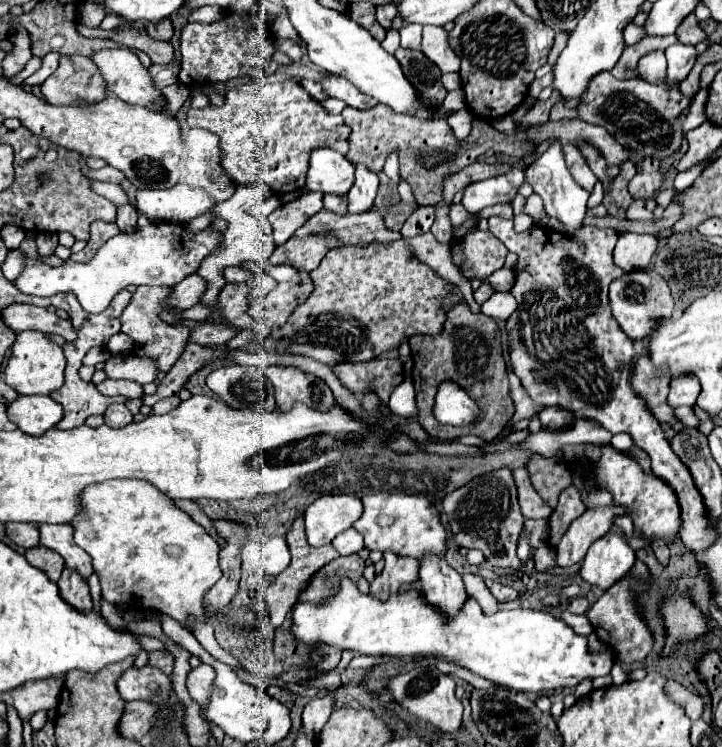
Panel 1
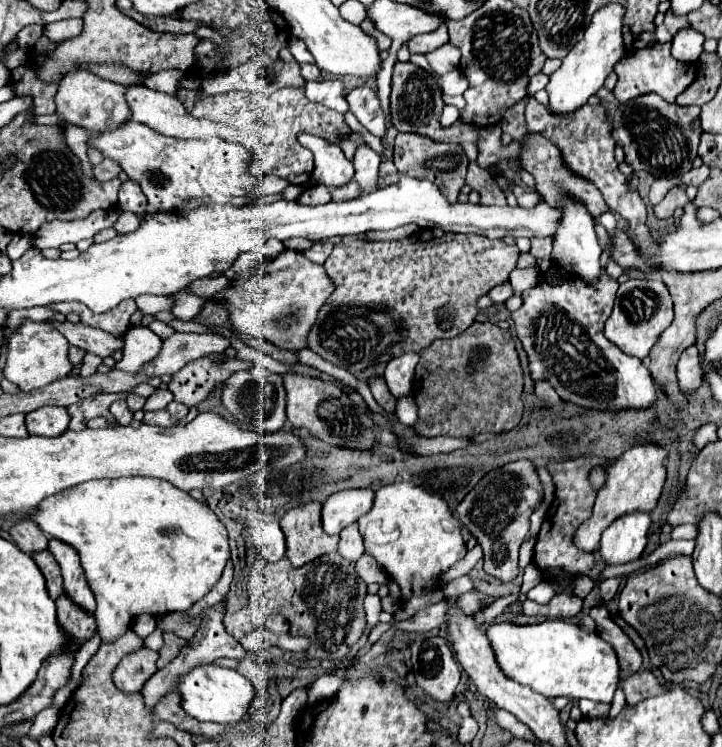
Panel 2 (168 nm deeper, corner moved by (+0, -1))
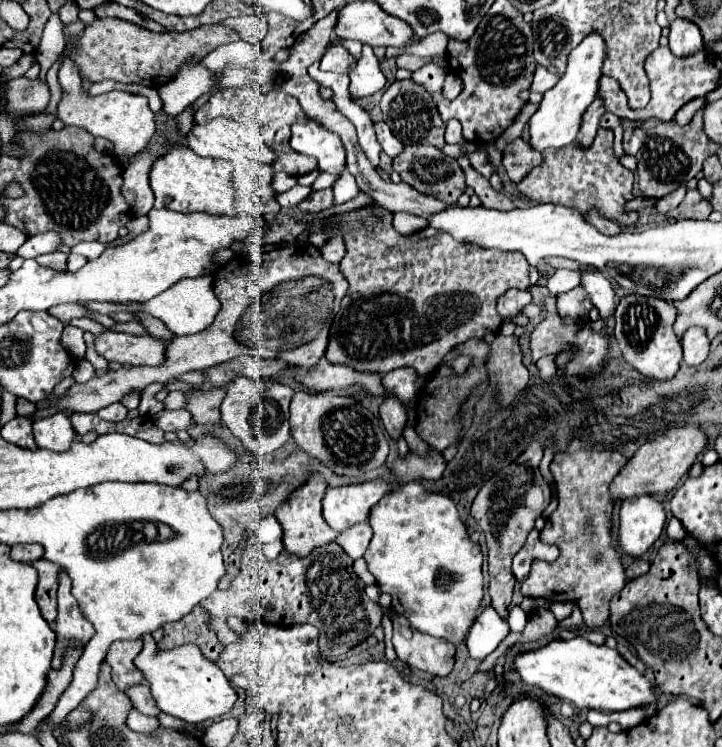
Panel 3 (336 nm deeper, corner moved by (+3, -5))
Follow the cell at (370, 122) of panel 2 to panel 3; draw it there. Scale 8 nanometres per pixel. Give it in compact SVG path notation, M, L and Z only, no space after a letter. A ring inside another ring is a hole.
M384 121L376 123L376 135L378 135L378 143L382 145L382 151L384 151L390 159L398 157L400 151L404 149L404 145L392 135L392 131L388 129L388 125L386 125Z

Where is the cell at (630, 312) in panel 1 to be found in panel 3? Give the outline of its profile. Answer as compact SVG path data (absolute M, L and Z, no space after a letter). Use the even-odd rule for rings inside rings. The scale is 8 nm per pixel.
M628 295L620 299L614 317L616 317L614 339L626 363L630 363L644 377L658 379L658 381L672 379L678 373L682 361L682 345L672 329L676 319L674 305L656 297Z

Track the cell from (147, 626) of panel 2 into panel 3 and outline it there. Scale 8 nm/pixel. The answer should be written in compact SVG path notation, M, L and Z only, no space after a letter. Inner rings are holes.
M144 635L142 641L144 641L144 649L138 653L134 663L142 671L144 679L150 683L152 697L160 711L196 725L208 719L216 719L232 709L234 701L238 699L236 691L232 689L224 673L218 669L218 665L202 655L198 645L188 643L188 645L160 651L152 635Z

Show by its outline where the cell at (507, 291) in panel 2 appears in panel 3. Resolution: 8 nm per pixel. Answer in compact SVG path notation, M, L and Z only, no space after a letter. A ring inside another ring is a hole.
M510 289L506 295L498 299L498 313L502 313L502 317L516 317L530 301L532 301L530 291Z

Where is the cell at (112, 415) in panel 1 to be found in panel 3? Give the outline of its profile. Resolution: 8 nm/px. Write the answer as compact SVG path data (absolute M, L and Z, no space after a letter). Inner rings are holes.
M112 403L112 405L104 407L104 409L100 409L98 411L98 417L104 419L104 421L118 423L118 421L124 421L126 419L126 413L128 413L128 409L122 403Z

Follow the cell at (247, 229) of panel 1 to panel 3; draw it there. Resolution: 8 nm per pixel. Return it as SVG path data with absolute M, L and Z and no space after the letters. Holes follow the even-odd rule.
M278 171L278 173L274 175L274 183L272 183L272 187L274 187L276 191L284 193L284 191L292 189L296 183L298 183L298 177L294 177L294 175L286 175L284 171Z

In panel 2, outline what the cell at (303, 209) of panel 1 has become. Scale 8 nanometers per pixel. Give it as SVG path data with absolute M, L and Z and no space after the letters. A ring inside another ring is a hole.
M313 185L313 187L307 187L297 201L301 205L321 205L321 203L329 203L331 201L331 193L323 185Z

